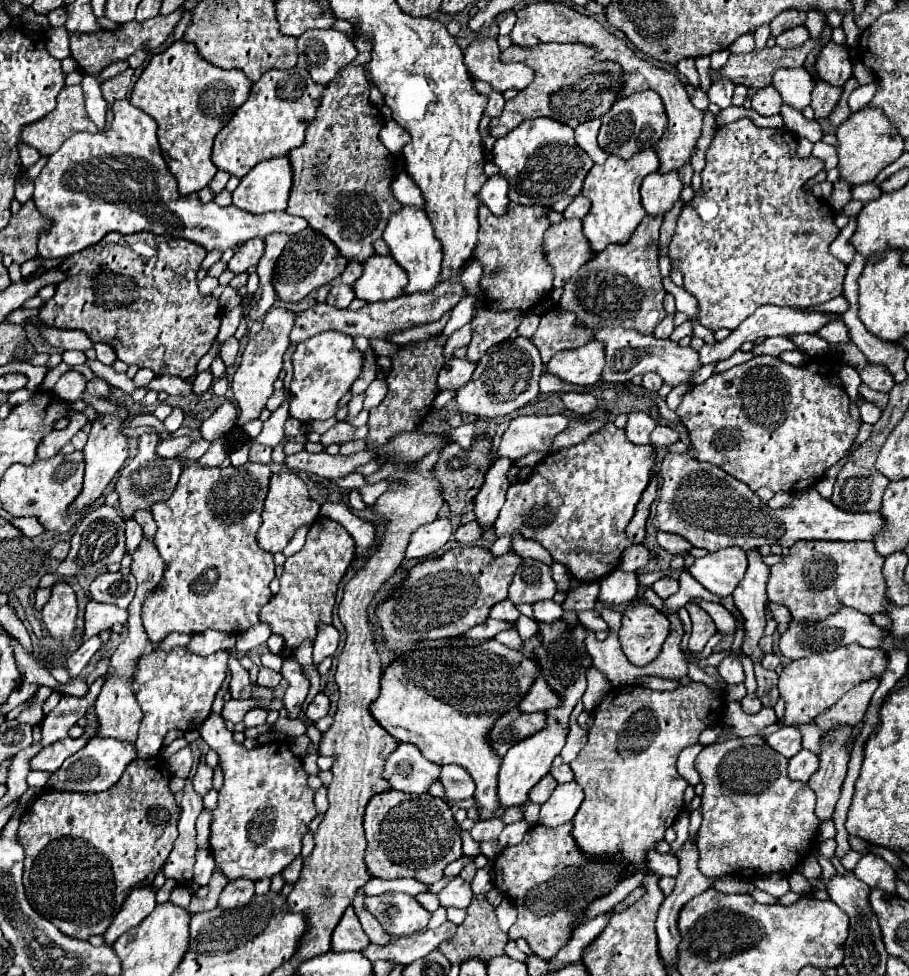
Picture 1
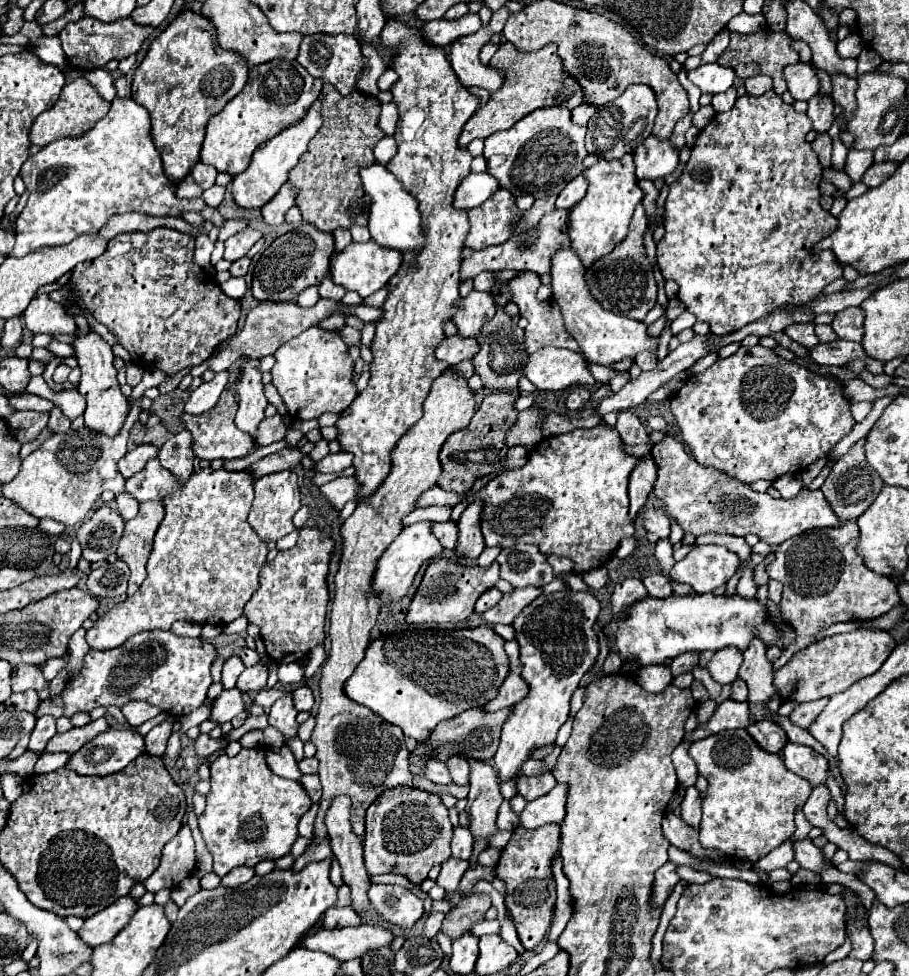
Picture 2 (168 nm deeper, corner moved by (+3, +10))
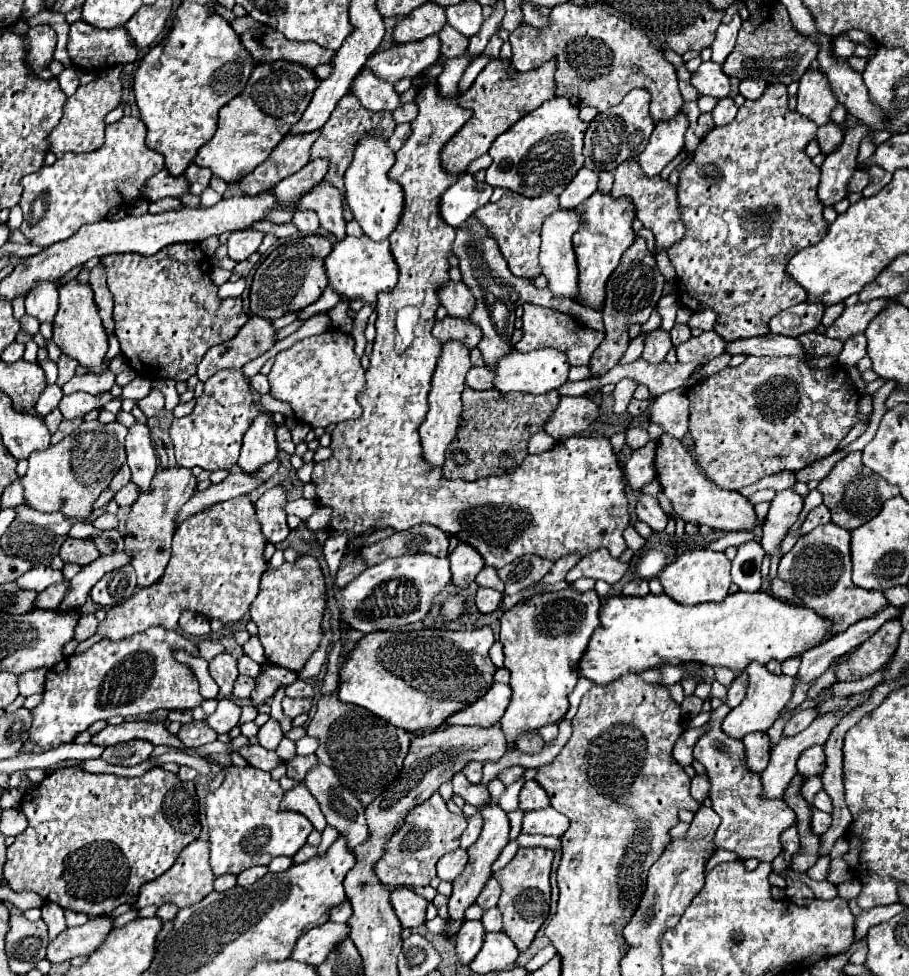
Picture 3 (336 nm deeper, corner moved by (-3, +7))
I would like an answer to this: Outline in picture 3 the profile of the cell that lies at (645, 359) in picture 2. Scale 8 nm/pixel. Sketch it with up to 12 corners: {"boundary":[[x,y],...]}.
{"boundary":[[654,330],[646,338],[642,358],[662,364],[670,348],[670,334]]}

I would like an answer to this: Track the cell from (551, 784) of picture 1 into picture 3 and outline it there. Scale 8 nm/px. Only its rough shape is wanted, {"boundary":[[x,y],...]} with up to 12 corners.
{"boundary":[[536,780],[524,782],[520,810],[548,808],[548,794]]}

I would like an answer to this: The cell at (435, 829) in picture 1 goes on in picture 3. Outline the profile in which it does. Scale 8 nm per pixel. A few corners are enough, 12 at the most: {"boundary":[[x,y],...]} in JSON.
{"boundary":[[434,792],[376,862],[382,884],[428,886],[466,818]]}

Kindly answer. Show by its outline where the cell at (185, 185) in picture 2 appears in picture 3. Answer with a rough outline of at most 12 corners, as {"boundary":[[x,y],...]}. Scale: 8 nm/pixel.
{"boundary":[[162,170],[146,184],[146,198],[184,196],[190,182]]}

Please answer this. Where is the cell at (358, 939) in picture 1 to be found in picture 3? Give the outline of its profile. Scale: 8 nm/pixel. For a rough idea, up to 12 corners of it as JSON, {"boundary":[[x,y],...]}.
{"boundary":[[348,900],[334,906],[330,912],[332,922],[348,922],[352,906]]}

